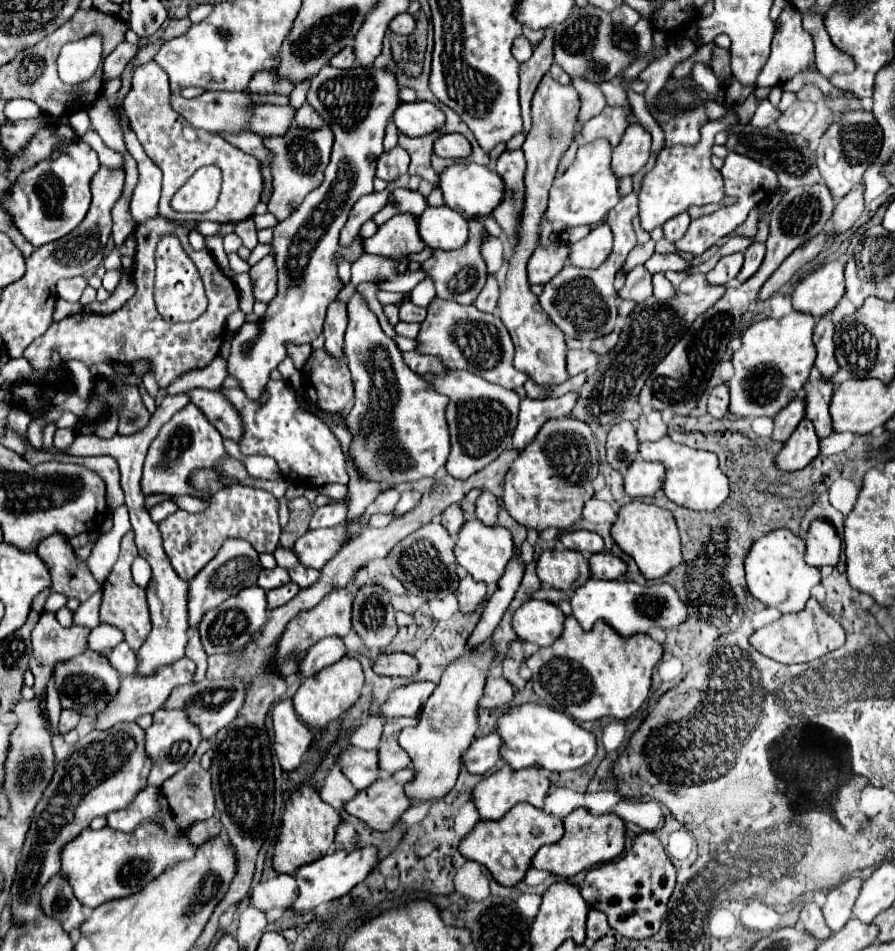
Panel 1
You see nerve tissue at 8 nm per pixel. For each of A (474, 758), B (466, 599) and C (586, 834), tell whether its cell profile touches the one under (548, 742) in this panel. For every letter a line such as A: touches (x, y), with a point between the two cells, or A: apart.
A: touches (499, 745)
B: apart
C: apart

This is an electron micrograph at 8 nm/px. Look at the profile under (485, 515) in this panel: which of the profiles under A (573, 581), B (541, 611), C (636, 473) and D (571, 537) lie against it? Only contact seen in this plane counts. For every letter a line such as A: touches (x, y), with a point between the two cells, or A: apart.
A: apart
B: apart
C: apart
D: apart

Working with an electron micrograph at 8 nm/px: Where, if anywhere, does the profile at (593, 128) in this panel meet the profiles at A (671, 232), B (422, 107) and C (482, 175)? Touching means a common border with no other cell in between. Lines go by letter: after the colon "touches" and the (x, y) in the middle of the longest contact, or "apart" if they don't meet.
A: apart
B: apart
C: apart

